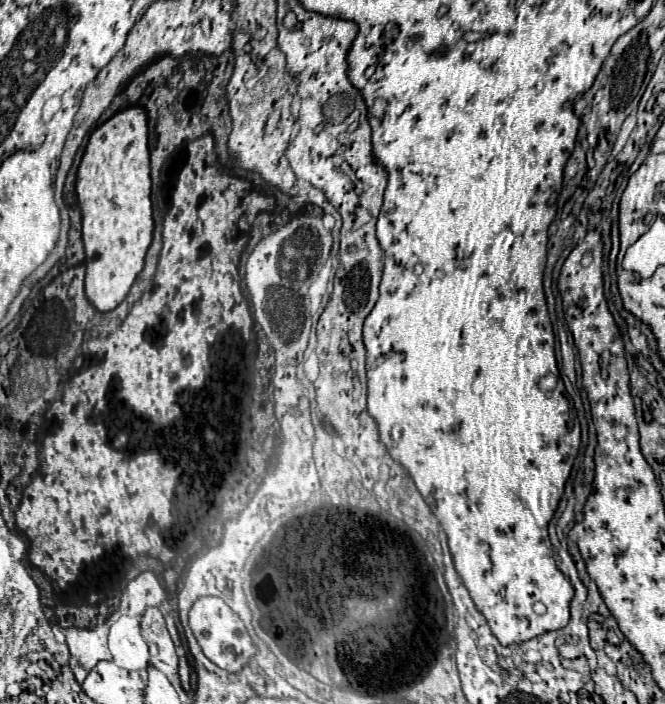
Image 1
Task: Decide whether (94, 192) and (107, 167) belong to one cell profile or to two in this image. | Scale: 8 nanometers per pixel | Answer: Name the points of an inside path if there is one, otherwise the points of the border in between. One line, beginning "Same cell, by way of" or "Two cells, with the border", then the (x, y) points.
Same cell, by way of (99, 178)

